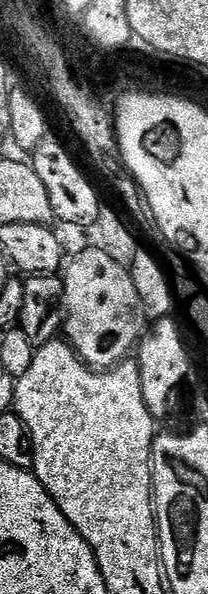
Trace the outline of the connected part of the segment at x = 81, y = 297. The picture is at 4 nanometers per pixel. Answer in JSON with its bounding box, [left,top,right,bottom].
[61,247,144,370]

